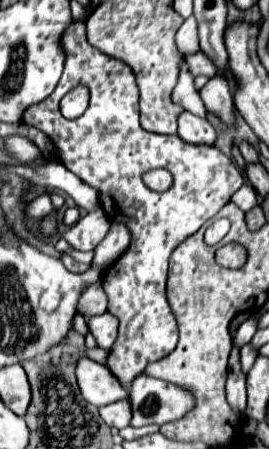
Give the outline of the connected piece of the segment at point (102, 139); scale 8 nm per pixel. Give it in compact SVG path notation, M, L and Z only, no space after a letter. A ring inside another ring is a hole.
M85 19L71 21L71 25L61 35L61 47L65 53L65 69L63 69L61 81L57 83L57 89L45 101L31 105L31 109L25 109L21 119L25 125L31 125L43 131L51 139L55 147L55 159L63 163L71 173L75 173L83 183L97 189L101 207L107 213L107 217L113 223L123 221L127 229L131 231L129 247L103 275L103 291L107 293L107 301L109 301L107 311L119 319L119 337L115 345L111 347L107 367L117 375L117 379L125 387L129 387L131 381L137 375L141 375L149 363L165 357L177 345L177 321L171 315L167 295L165 295L169 255L185 237L193 235L207 219L215 217L219 209L231 201L231 195L245 183L245 179L235 167L235 163L227 155L223 155L217 147L191 145L191 143L181 141L177 135L157 135L157 133L149 133L141 129L139 89L137 89L133 71L119 59L113 59L89 45L85 37ZM77 85L85 85L91 89L91 101L89 101L87 111L81 117L69 121L61 115L59 101L63 99L65 93L69 93ZM157 167L167 167L167 171L173 173L173 185L165 193L155 193L147 189L143 183L143 173L157 169Z

